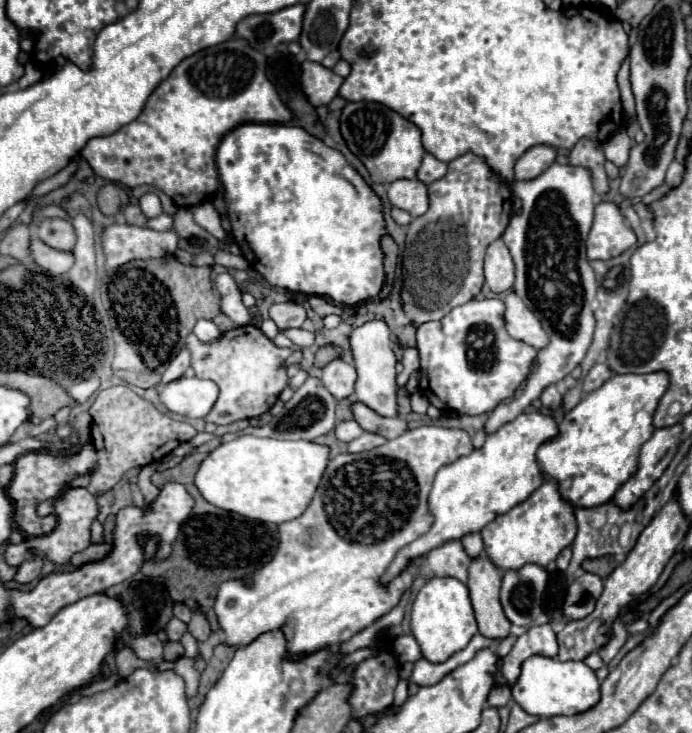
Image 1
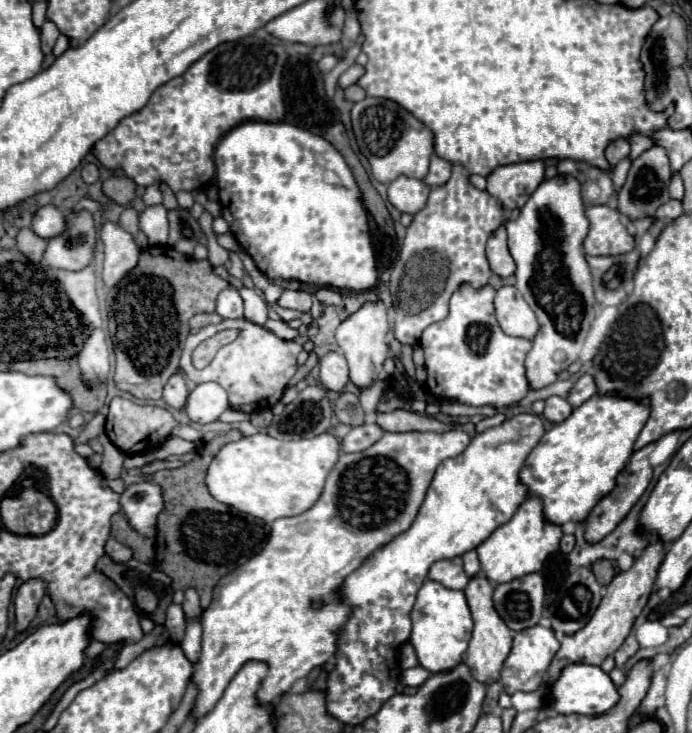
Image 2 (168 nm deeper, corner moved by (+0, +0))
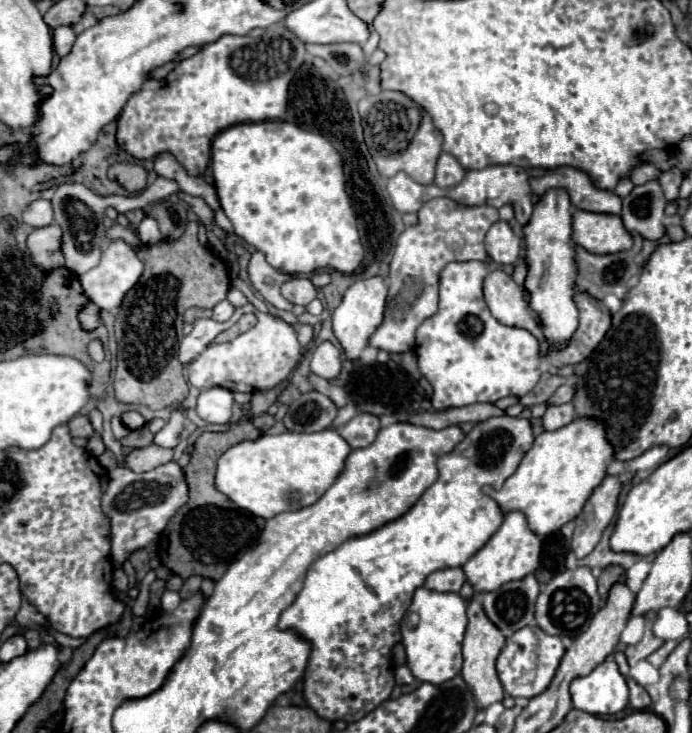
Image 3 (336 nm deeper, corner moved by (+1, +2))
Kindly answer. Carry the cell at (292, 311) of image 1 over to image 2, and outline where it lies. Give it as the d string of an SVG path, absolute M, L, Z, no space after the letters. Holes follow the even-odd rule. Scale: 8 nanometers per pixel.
M284 291L278 303L286 309L296 309L296 311L310 311L312 307L312 295L308 291Z

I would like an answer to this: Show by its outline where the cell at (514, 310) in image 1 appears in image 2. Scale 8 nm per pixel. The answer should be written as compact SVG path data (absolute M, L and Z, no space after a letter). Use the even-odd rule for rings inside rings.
M504 285L496 291L494 297L496 319L506 335L532 339L538 331L538 321L530 305L512 285Z

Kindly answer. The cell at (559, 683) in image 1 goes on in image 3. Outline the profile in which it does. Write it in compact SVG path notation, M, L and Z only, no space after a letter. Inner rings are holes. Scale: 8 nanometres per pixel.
M613 659L597 665L589 675L571 681L571 701L579 711L593 715L613 715L625 709L629 689Z

